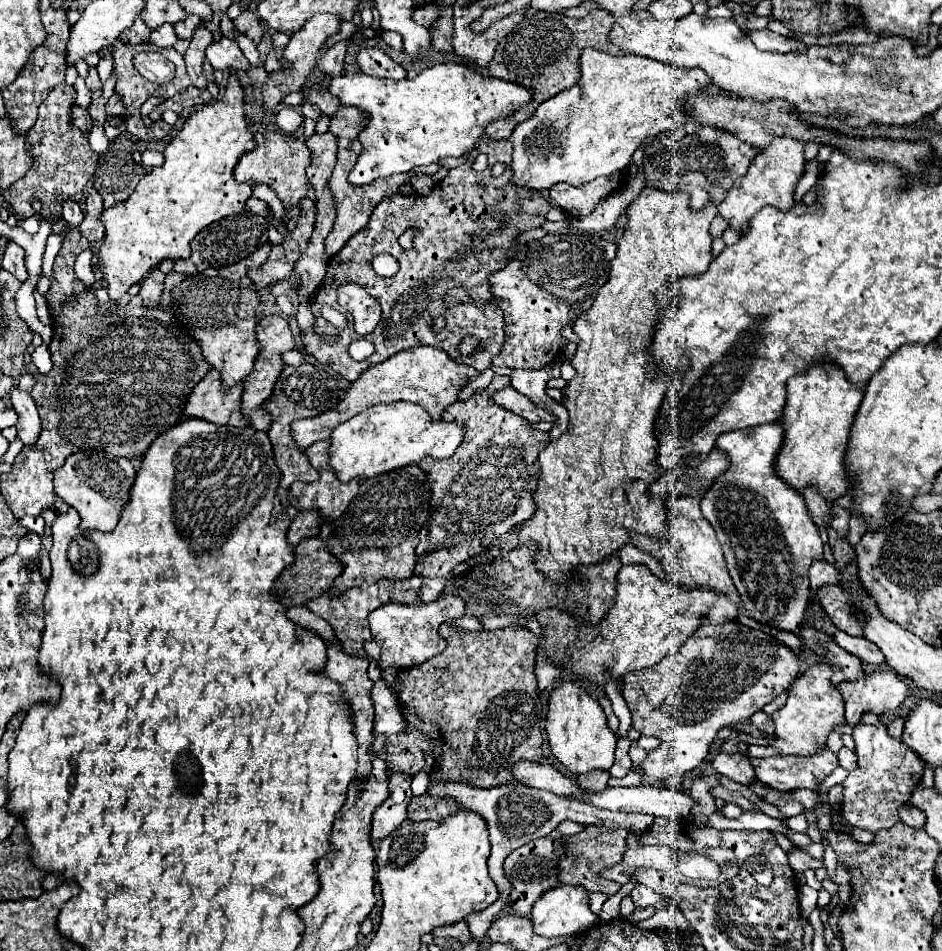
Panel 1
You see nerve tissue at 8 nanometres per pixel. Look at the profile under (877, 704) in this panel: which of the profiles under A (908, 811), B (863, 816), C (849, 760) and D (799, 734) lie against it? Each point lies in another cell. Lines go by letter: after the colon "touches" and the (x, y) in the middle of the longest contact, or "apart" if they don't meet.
A: apart
B: touches (868, 711)
C: apart
D: touches (843, 702)

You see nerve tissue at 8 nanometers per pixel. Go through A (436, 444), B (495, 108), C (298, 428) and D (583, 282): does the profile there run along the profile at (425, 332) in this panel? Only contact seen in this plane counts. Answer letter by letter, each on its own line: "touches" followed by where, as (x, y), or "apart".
A: apart
B: touches (474, 148)
C: touches (421, 345)
D: touches (499, 305)

